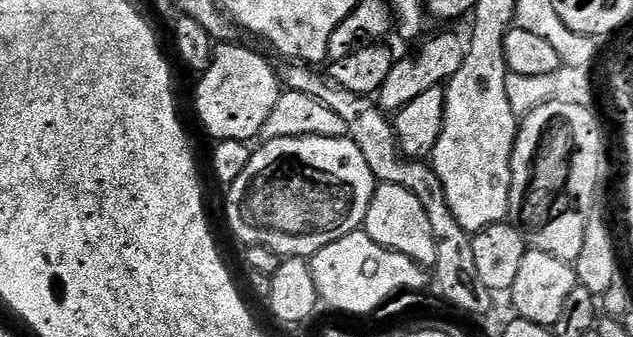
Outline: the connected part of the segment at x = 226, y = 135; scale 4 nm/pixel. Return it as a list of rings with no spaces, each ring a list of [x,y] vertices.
[[[220,44],[215,47],[210,68],[199,75],[200,83],[196,86],[196,114],[212,140],[251,143],[252,137],[255,139],[266,124],[266,116],[274,112],[274,104],[278,104],[282,93],[282,82],[277,71],[276,74],[272,71],[271,64],[262,55],[236,45]]]

